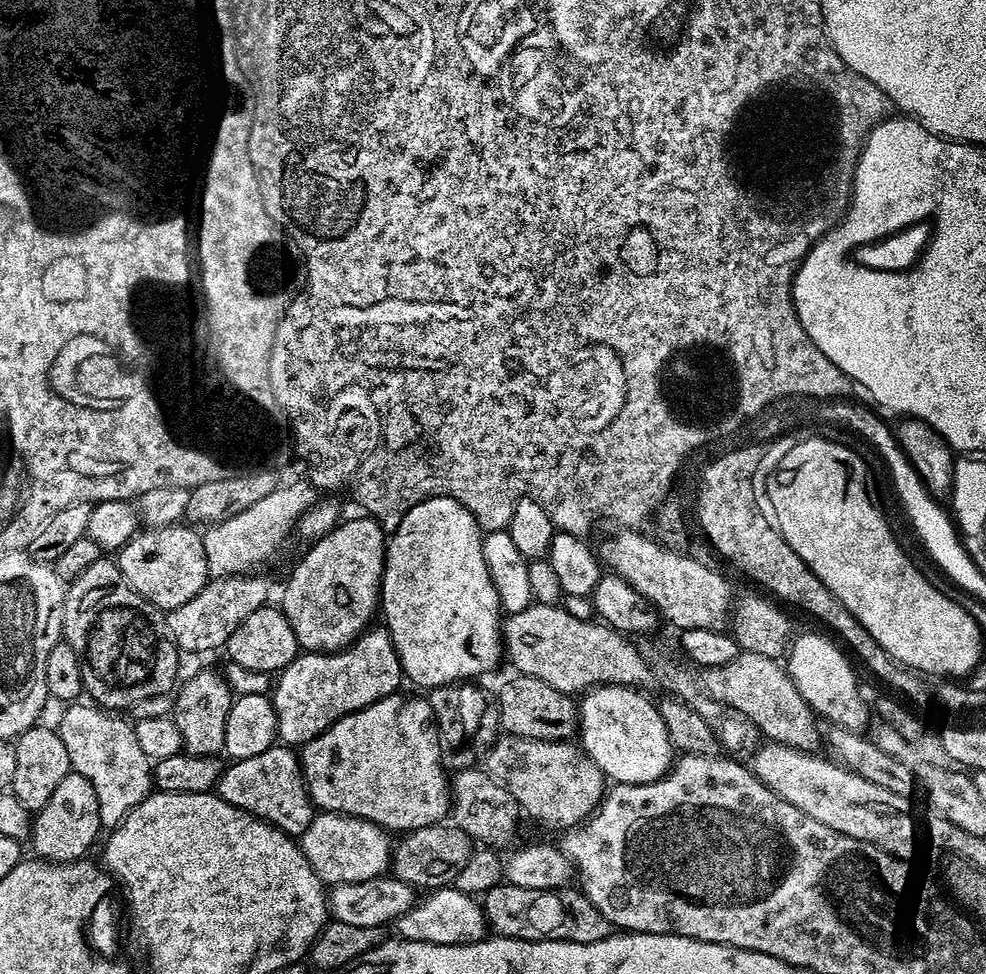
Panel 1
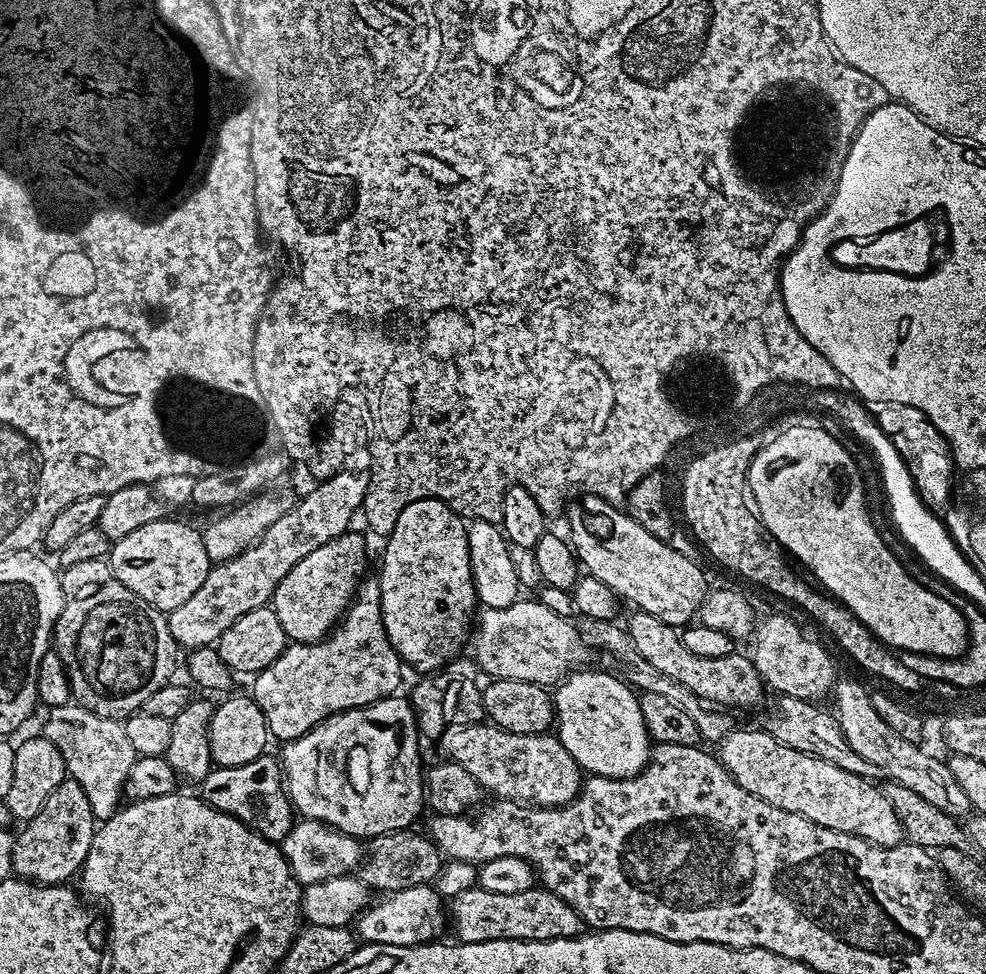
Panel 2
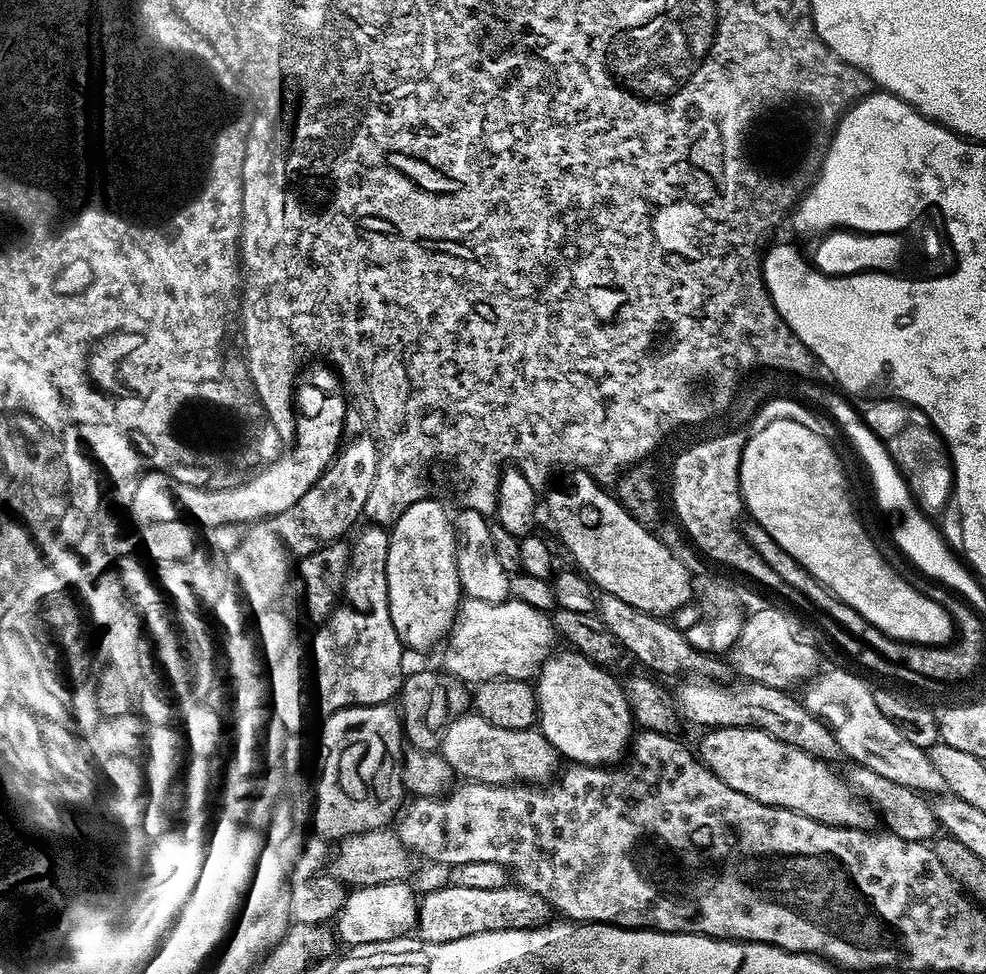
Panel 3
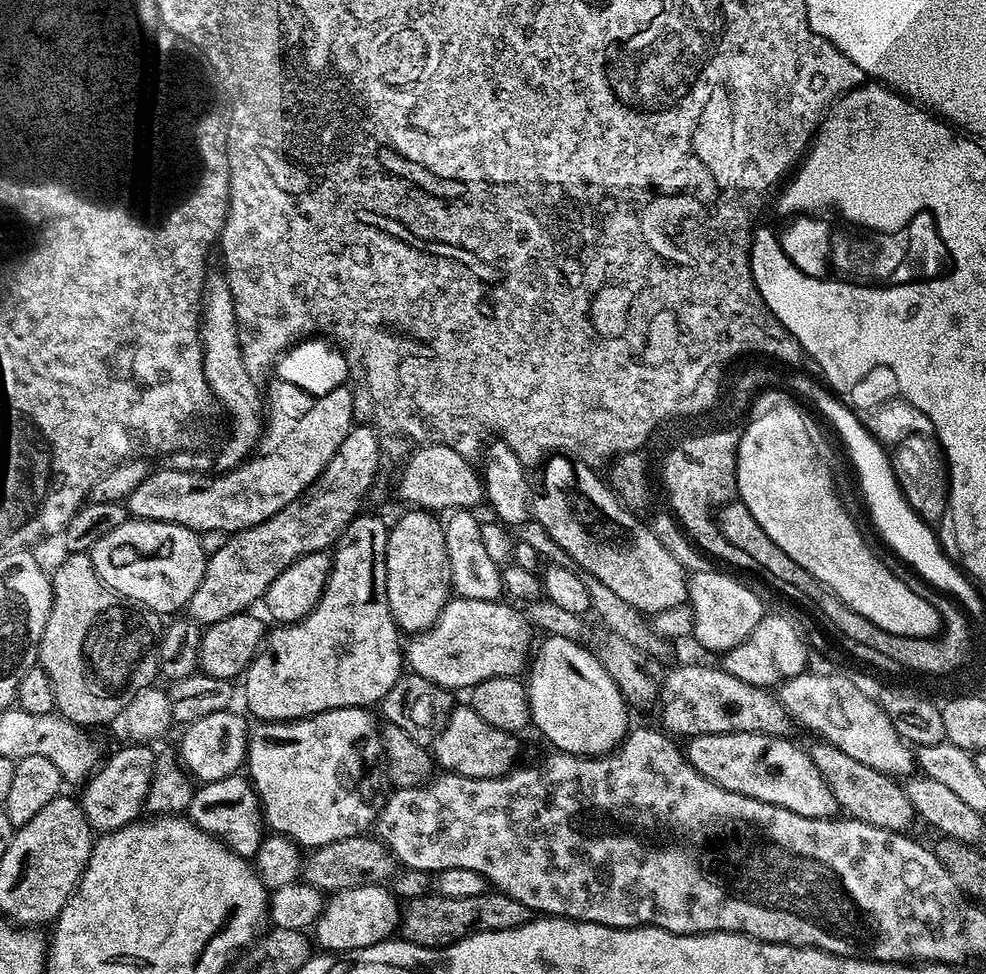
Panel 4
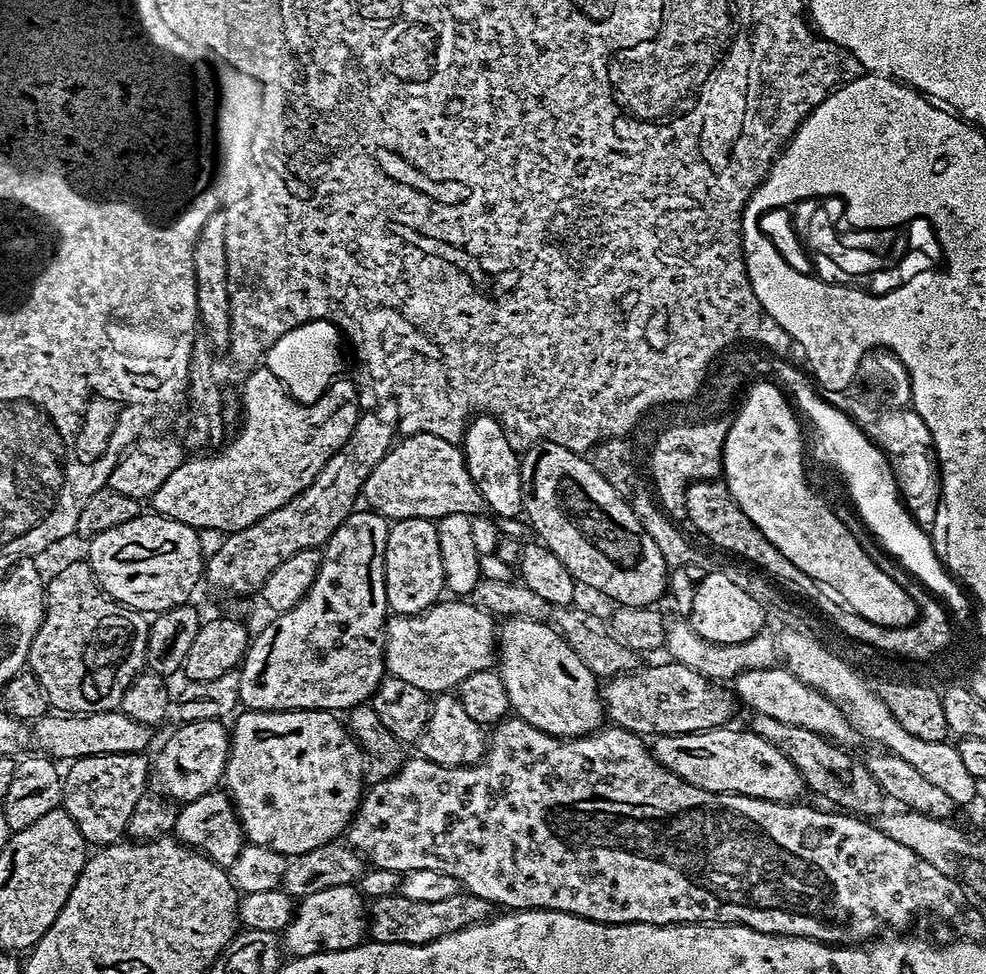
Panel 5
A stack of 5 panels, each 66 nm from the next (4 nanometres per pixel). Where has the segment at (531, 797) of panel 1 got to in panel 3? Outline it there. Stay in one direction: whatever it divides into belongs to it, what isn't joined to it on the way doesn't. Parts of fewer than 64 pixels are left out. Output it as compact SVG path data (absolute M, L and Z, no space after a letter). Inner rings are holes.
M475 714L458 716L444 729L438 753L457 777L464 776L460 778L478 784L544 786L561 771L560 753L535 727L506 730Z

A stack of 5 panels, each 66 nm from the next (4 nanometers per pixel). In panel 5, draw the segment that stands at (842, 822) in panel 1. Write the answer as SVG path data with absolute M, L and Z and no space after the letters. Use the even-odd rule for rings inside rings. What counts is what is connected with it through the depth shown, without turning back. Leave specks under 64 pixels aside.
M735 726L708 729L677 736L657 736L651 745L652 755L663 768L678 778L707 792L729 792L759 800L776 800L780 804L796 802L806 792L802 774L790 758L766 738L749 730L739 732Z

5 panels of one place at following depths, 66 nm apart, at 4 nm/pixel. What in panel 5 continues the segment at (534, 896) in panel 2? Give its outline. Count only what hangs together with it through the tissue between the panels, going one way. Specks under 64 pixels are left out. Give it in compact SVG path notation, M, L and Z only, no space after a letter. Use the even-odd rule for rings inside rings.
M463 890L439 902L418 902L401 894L377 896L367 905L367 935L378 944L429 944L443 936L466 930L492 919L494 906L486 898L478 898Z

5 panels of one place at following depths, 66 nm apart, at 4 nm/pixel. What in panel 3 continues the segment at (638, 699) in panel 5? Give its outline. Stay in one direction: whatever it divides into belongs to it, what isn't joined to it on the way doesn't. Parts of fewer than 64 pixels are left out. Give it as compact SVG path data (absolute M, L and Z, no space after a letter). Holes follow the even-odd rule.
M688 678L685 684L674 688L676 711L685 721L702 726L708 730L714 728L754 728L762 729L779 741L794 746L816 759L832 762L840 751L832 731L821 720L805 710L801 701L788 696L785 689L776 689L768 685L742 682L740 686L721 681L700 678Z

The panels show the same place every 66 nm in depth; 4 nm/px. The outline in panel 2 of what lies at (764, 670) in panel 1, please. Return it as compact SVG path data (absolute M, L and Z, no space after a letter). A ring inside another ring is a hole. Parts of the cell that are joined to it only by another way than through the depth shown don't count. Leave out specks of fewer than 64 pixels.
M639 610L631 614L626 627L637 643L639 654L658 671L690 688L702 702L712 706L733 704L736 708L752 708L763 702L766 683L747 655L739 656L739 651L734 650L722 658L702 658L686 648L683 635L675 625L664 623L656 616Z

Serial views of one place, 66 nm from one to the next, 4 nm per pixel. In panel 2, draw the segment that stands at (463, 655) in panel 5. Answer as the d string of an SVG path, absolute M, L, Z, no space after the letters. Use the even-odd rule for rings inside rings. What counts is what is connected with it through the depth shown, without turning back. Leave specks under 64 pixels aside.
M521 598L514 601L510 606L506 606L505 608L484 608L478 616L478 627L474 632L474 644L475 640L476 660L478 663L480 663L480 668L482 671L489 672L489 677L495 678L497 680L521 680L522 682L534 682L535 684L542 684L545 686L559 685L560 681L563 680L564 677L568 675L568 673L583 669L585 665L587 665L584 663L586 663L587 660L591 658L592 654L594 654L593 649L589 647L588 643L580 636L577 625L573 623L569 617L554 614L554 610L550 610L546 607L546 605L541 604L539 599L536 598L532 598L532 600Z

